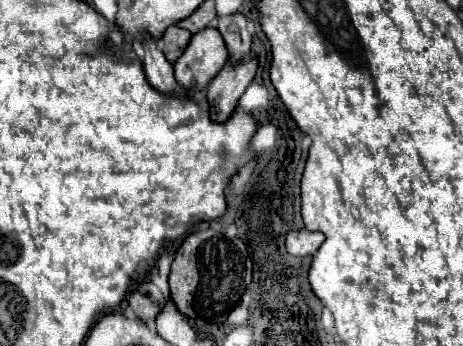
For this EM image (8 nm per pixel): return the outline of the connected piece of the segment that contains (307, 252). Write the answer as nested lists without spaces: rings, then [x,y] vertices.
[[[292,230],[286,238],[286,248],[292,256],[312,256],[322,246],[322,232],[310,232],[310,230]]]

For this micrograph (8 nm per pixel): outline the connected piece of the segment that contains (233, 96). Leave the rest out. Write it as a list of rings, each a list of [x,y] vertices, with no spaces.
[[[246,58],[242,64],[232,66],[230,62],[216,74],[216,78],[208,86],[208,104],[210,118],[214,122],[226,122],[228,116],[236,110],[240,96],[252,82],[256,74],[258,60]]]

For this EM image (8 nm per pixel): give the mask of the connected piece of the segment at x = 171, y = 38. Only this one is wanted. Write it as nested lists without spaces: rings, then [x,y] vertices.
[[[170,26],[164,36],[162,36],[162,52],[166,56],[166,60],[170,64],[174,64],[178,60],[178,56],[182,56],[182,52],[186,50],[186,44],[190,42],[192,34],[178,28],[178,26]]]

